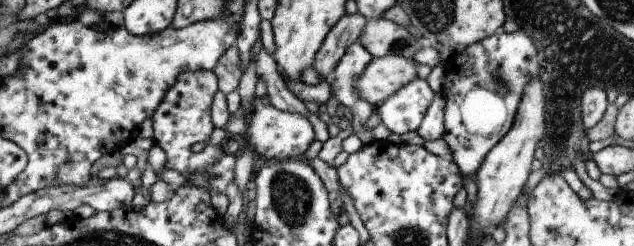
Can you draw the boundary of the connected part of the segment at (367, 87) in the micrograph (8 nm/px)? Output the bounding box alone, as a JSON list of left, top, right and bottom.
[357,55,418,107]

